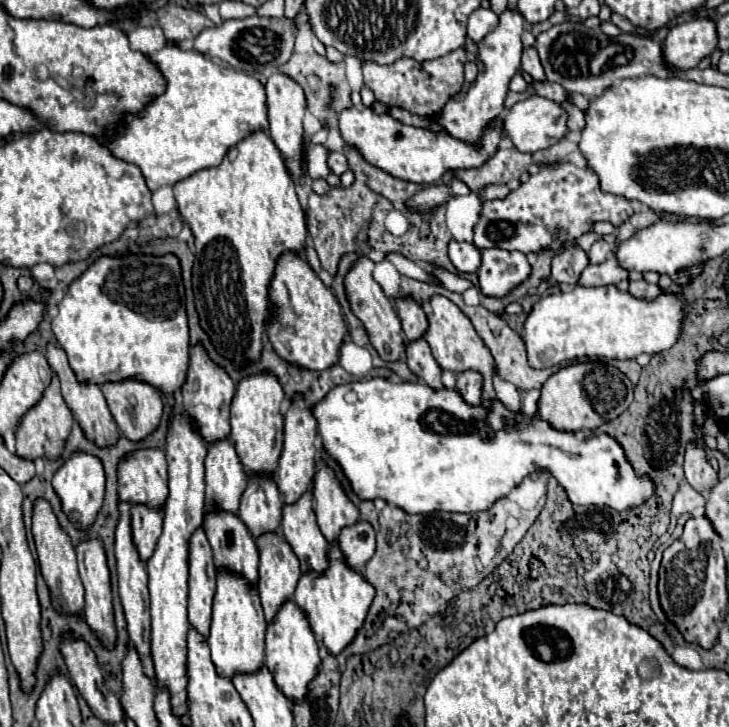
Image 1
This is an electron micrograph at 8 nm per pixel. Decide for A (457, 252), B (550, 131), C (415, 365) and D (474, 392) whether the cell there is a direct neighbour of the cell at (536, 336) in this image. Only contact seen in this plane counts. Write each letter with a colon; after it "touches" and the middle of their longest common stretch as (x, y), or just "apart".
A: apart
B: apart
C: apart
D: apart

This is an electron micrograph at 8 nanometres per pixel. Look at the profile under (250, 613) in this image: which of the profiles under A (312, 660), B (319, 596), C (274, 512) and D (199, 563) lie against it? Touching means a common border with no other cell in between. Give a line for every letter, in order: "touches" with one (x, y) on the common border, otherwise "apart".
A: touches (264, 643)
B: apart
C: apart
D: touches (212, 603)

